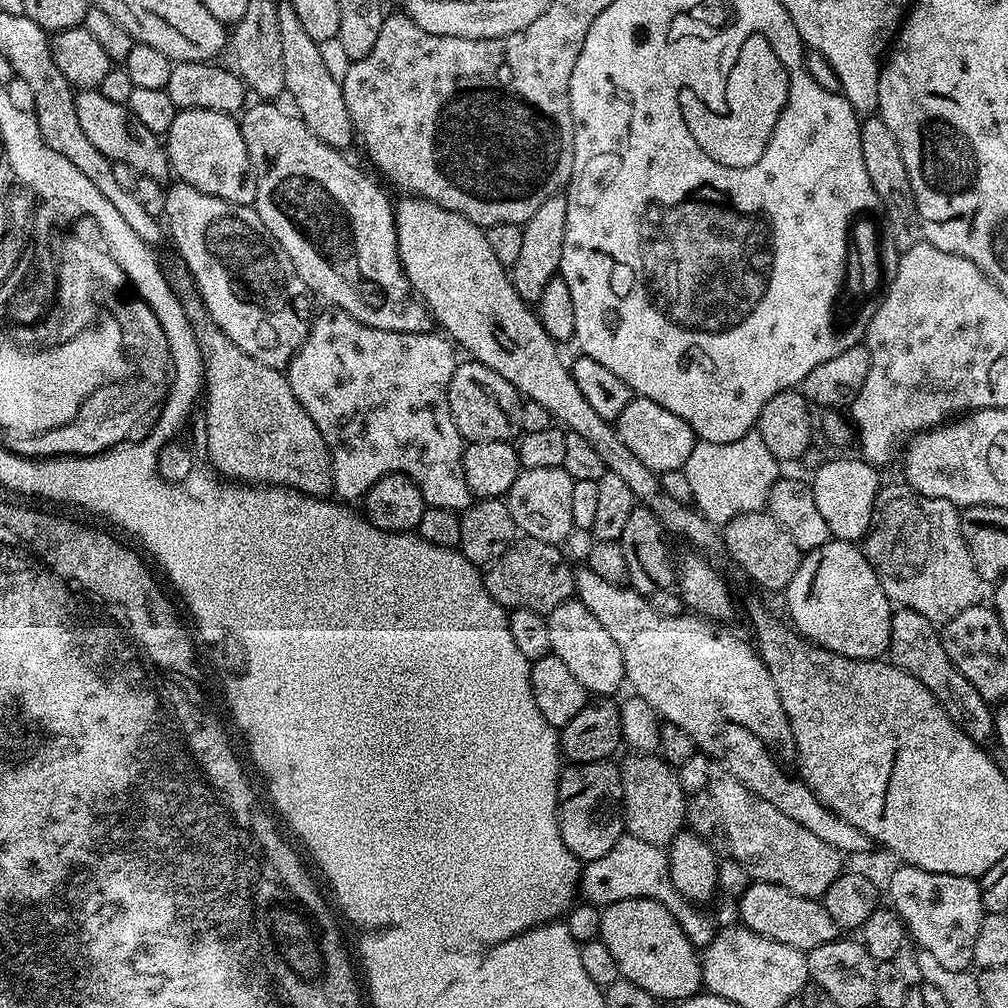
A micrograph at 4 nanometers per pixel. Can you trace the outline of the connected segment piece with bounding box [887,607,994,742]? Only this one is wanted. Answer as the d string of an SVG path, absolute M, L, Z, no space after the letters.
M897 607L892 613L887 655L890 657L891 663L899 666L904 672L910 673L914 678L918 678L918 682L922 682L922 686L926 686L926 690L930 690L930 694L934 694L934 698L938 698L941 706L948 711L948 717L970 739L977 742L993 739L993 709L988 701L982 698L982 694L978 694L978 690L974 690L974 686L970 686L970 682L966 682L966 678L962 678L962 674L958 674L958 666L954 666L954 662L950 662L950 654L946 654L946 650L942 646L937 625L931 624L929 620L922 618L922 614L918 614L914 610Z

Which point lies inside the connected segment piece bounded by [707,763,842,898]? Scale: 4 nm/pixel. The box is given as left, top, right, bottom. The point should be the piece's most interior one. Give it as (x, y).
(773, 849)

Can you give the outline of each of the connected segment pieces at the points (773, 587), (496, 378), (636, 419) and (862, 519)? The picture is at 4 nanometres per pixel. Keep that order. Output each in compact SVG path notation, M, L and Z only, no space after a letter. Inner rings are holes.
M761 510L742 514L722 526L724 538L724 552L729 556L754 583L760 588L765 588L768 592L783 593L788 587L790 578L800 565L801 550L794 546L794 538L782 530L769 512Z
M468 358L457 363L454 378L448 383L448 401L454 426L458 426L465 441L494 442L495 440L515 441L522 429L522 397L513 384L506 382L502 374L490 370L490 366L479 364Z
M636 396L622 410L622 414L614 421L616 433L626 442L626 446L640 459L642 466L646 466L651 472L678 472L686 466L686 458L690 458L690 450L694 450L697 435L691 426L678 414L670 414L666 406L658 406L645 396Z
M863 458L856 460L828 460L810 480L814 494L814 502L818 502L818 510L822 518L826 518L826 526L830 526L833 537L838 540L859 541L872 527L872 513L876 511L876 495L880 493L882 479L877 465L869 464Z

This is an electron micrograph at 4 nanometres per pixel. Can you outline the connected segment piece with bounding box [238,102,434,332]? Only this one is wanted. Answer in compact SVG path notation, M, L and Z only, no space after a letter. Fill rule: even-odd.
M256 102L256 105L245 107L238 123L242 130L242 138L246 142L246 150L250 154L252 169L256 172L256 202L255 210L258 218L266 222L266 230L274 234L278 246L286 250L286 258L294 262L294 270L298 270L298 278L306 282L306 286L315 292L321 301L327 302L331 307L340 308L346 314L358 318L366 326L374 326L378 330L394 330L395 332L430 332L433 331L434 321L431 312L424 307L423 300L412 290L412 283L406 278L404 267L398 254L398 238L396 237L396 210L393 201L388 201L388 196L363 172L360 168L355 168L347 160L345 153L339 148L332 148L326 142L322 142L308 127L304 125L299 115L291 111L283 112L276 102Z

